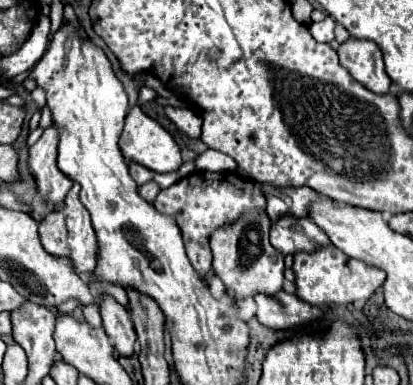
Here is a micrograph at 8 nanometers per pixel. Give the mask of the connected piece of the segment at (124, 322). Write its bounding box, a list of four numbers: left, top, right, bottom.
[101,294,137,356]

